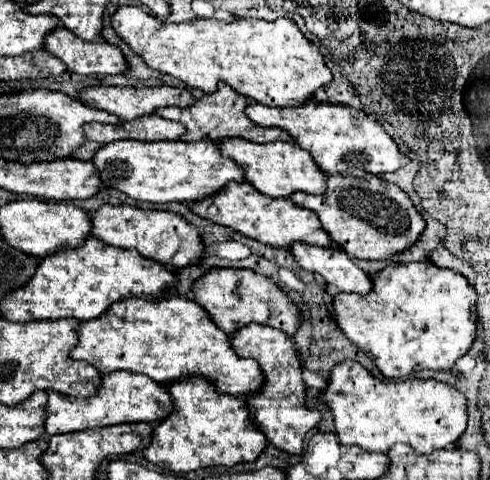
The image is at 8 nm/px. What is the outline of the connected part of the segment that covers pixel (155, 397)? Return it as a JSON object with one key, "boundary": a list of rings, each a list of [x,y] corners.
{"boundary":[[[114,371],[102,377],[102,387],[92,399],[72,399],[54,391],[48,391],[48,417],[46,435],[74,433],[94,427],[118,425],[118,423],[158,423],[172,413],[172,399],[164,385],[152,383],[146,375],[132,375],[130,371]]]}

